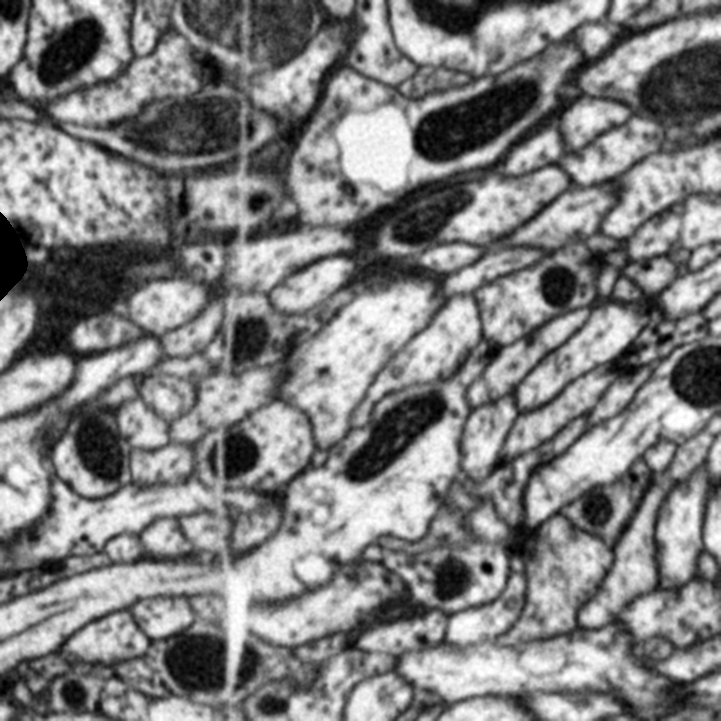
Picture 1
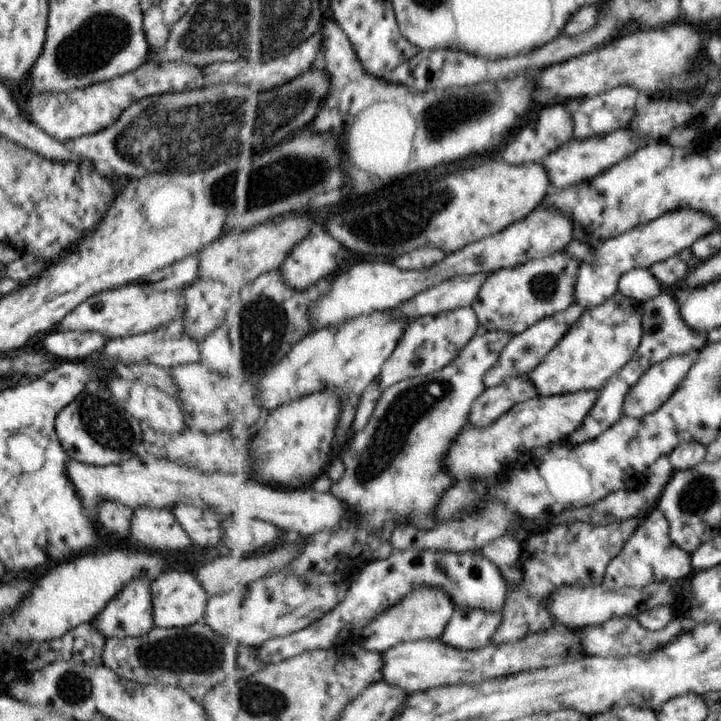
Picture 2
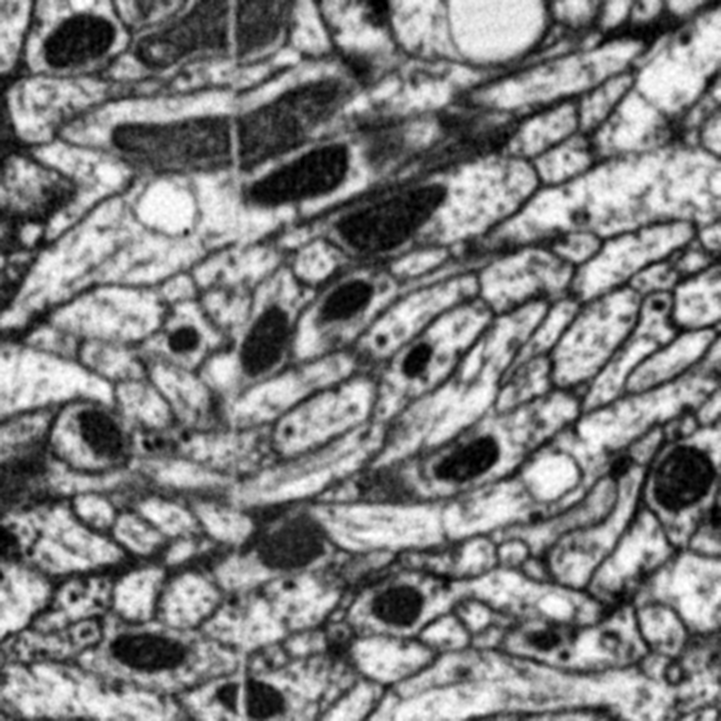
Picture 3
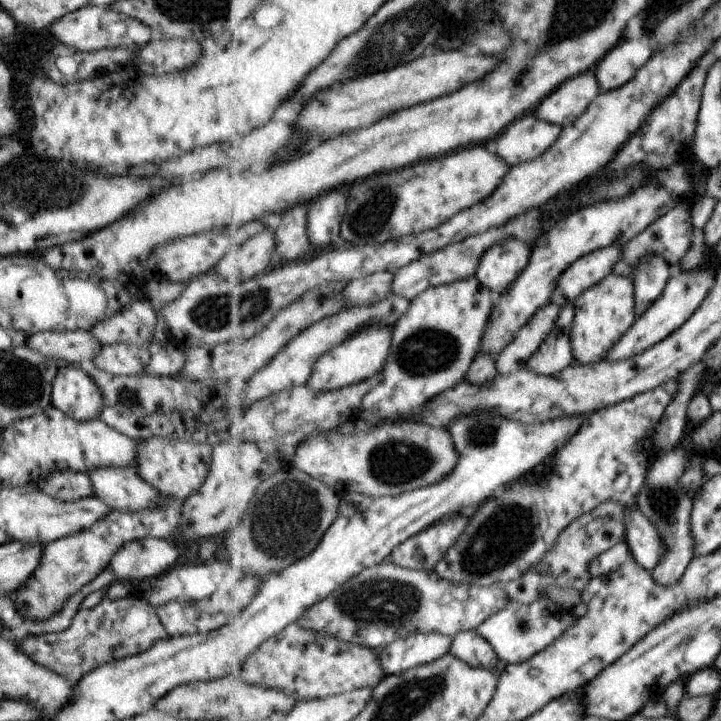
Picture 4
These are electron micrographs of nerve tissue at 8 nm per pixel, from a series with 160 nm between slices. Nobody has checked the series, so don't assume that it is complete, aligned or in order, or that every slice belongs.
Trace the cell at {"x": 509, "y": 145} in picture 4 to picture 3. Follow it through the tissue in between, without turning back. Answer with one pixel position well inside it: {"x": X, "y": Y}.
{"x": 577, "y": 156}

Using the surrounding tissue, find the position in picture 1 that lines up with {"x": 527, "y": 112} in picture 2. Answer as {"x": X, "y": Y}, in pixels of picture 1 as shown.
{"x": 525, "y": 119}

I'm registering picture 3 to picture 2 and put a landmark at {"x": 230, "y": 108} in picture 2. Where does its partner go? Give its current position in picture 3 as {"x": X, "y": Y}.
{"x": 212, "y": 117}

